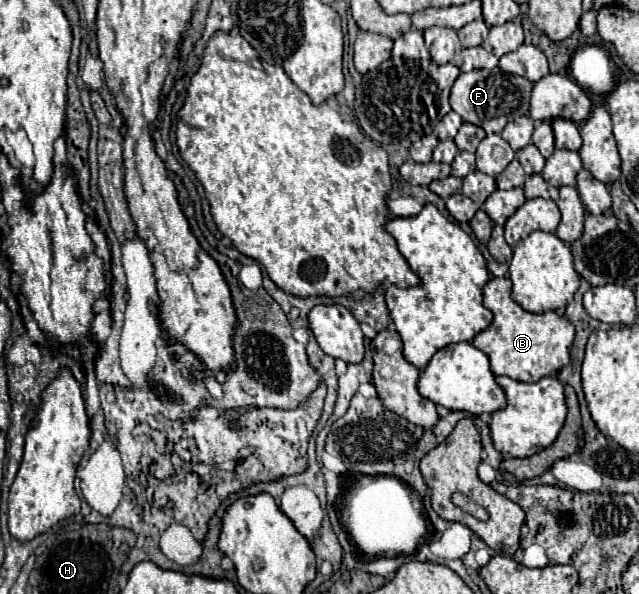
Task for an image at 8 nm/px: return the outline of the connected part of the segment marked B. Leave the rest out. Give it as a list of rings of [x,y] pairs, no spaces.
[[[493,277],[485,285],[485,289],[483,289],[483,305],[493,313],[493,323],[491,323],[489,329],[485,329],[483,333],[479,333],[473,339],[473,345],[489,357],[491,371],[495,375],[507,375],[507,377],[523,381],[523,383],[533,383],[533,381],[539,381],[539,379],[549,377],[553,373],[559,373],[565,365],[569,365],[571,347],[573,347],[573,341],[575,341],[575,327],[567,317],[561,317],[555,311],[547,311],[547,313],[541,313],[541,315],[525,311],[521,305],[517,305],[511,299],[511,285],[513,285],[511,279],[505,279],[505,277],[503,279]]]

